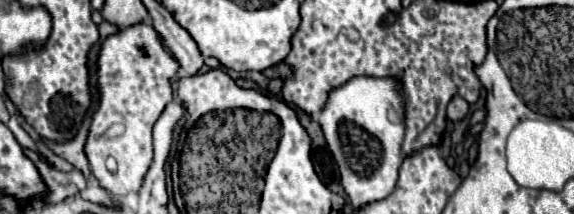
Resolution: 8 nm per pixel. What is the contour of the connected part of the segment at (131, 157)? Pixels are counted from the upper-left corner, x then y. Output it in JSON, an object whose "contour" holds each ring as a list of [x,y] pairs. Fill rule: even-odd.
{"contour":[[[145,23],[121,29],[117,35],[107,37],[101,45],[97,65],[101,101],[97,113],[93,115],[89,139],[85,145],[89,167],[99,185],[111,195],[137,193],[153,161],[151,129],[165,105],[173,99],[173,81],[177,79],[179,65],[159,41],[157,31]],[[115,123],[123,123],[125,133],[109,139],[105,131]],[[107,157],[113,157],[119,165],[115,175],[105,167]]]}

